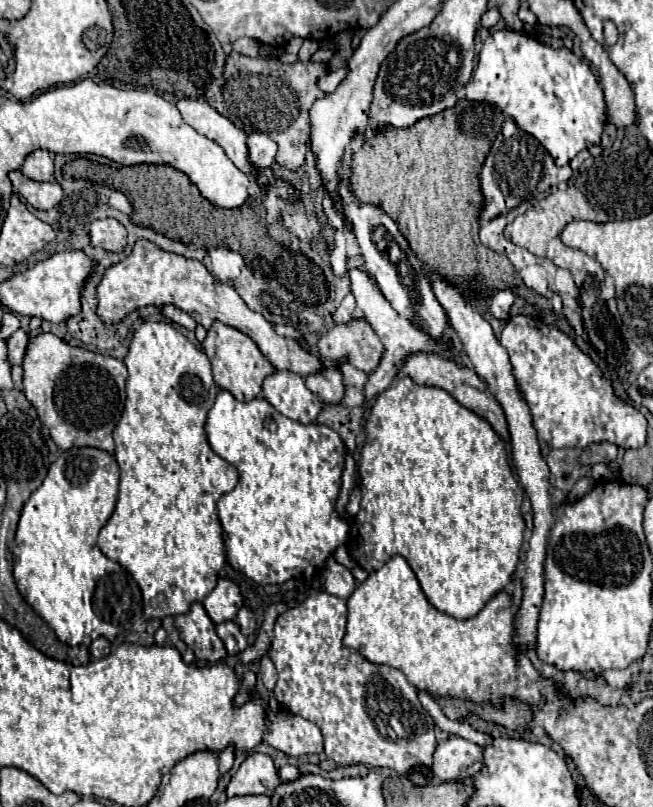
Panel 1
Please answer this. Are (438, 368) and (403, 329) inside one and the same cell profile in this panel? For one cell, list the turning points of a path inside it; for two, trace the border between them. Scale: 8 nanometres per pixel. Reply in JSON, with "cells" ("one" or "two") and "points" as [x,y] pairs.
{"cells":"two","points":[[404,360],[407,360],[408,356],[416,352],[424,351],[435,352],[437,355],[445,356],[445,359],[454,359],[454,362],[457,363]]}

